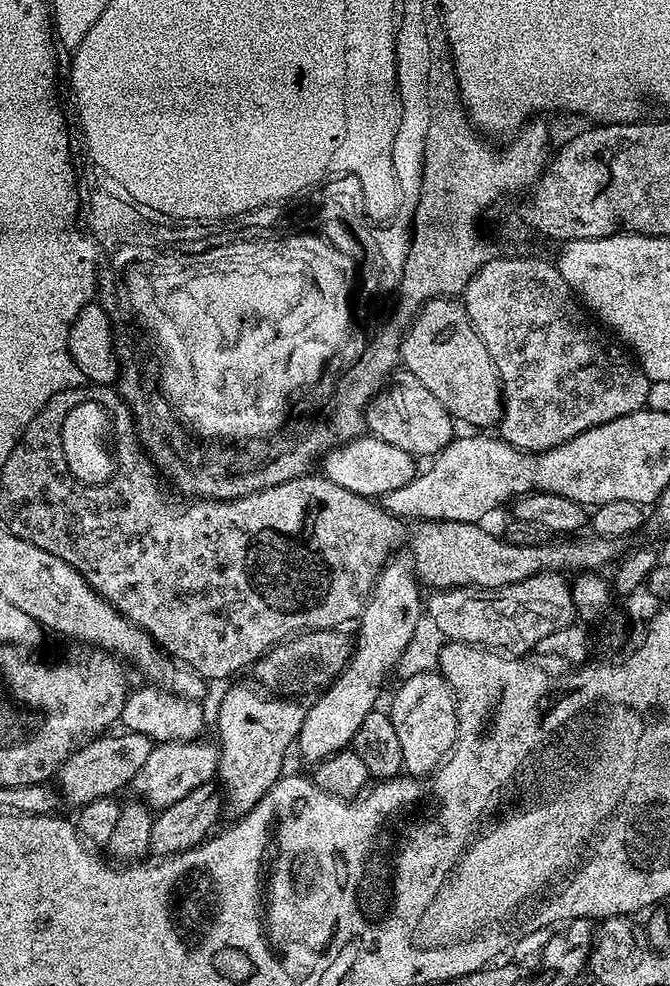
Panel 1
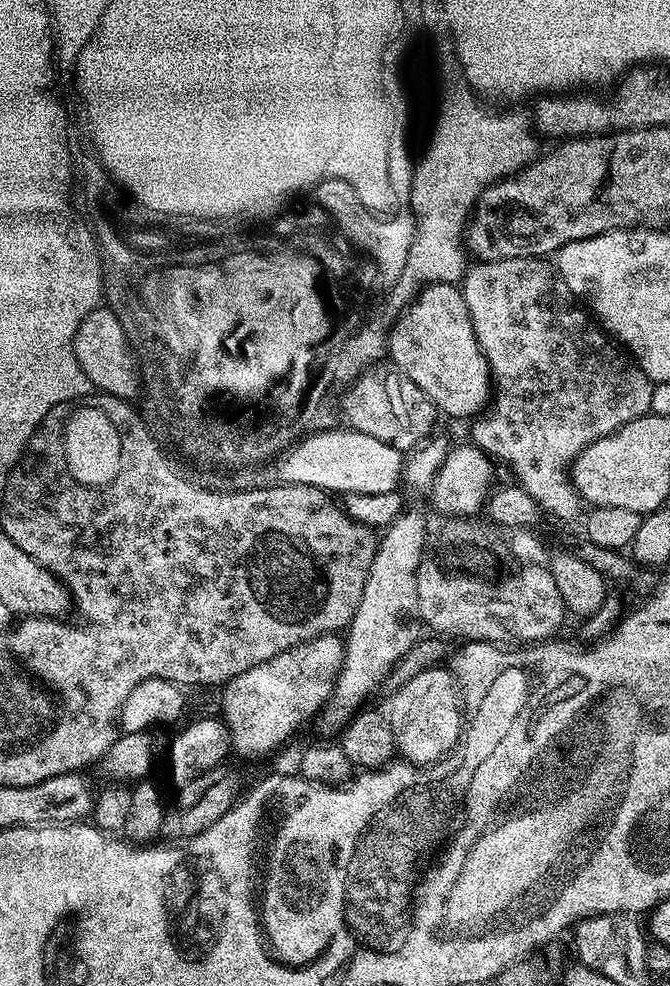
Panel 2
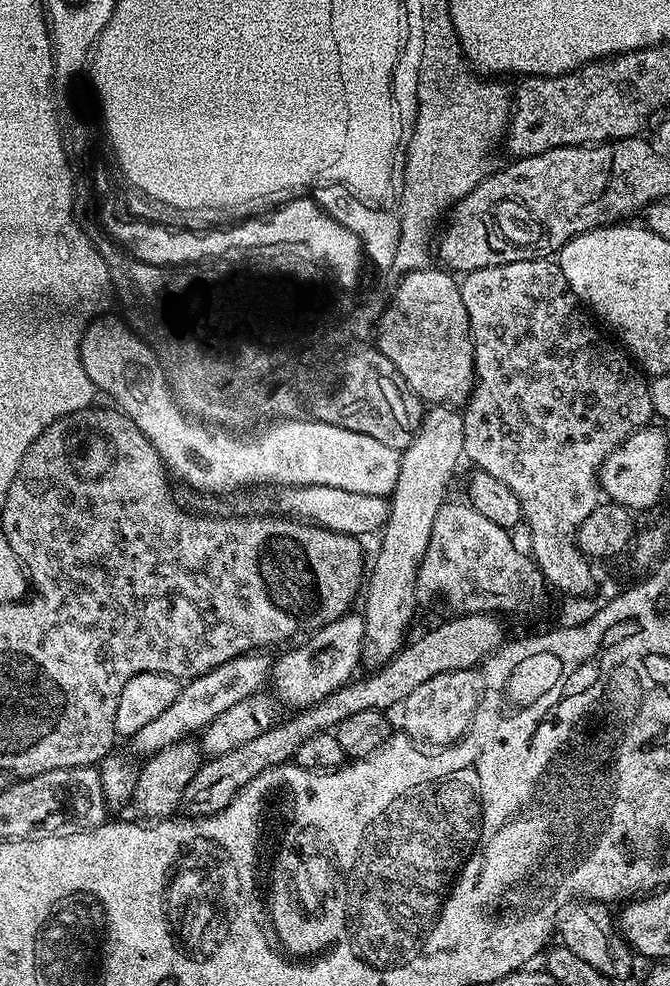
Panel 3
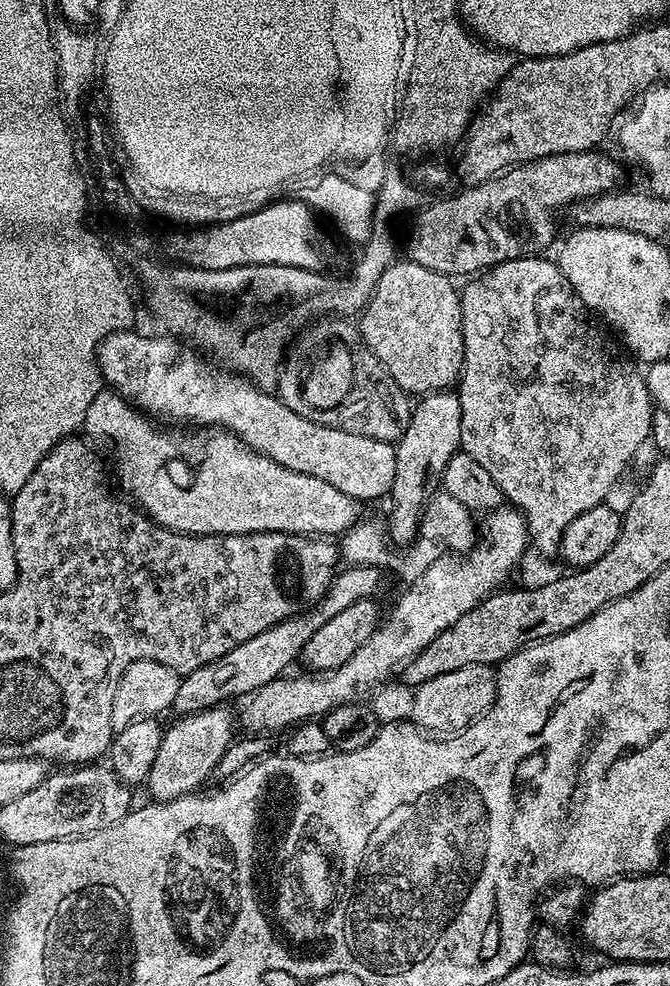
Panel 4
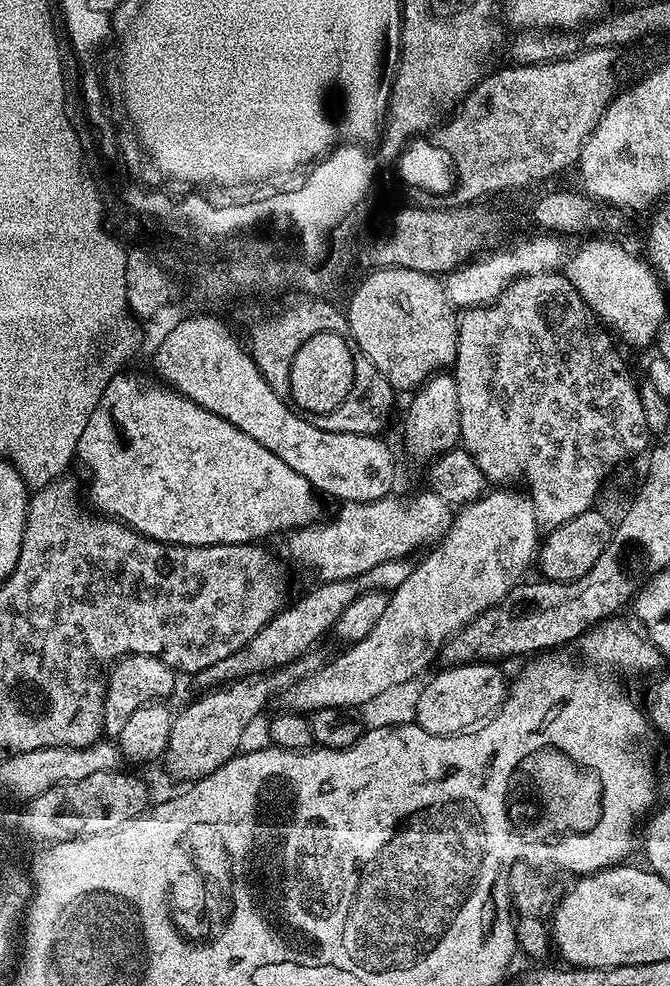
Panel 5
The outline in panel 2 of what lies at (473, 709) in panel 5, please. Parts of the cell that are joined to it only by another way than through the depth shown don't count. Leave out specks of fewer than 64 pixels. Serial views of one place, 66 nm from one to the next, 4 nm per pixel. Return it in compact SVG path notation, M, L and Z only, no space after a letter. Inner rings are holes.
M447 667L427 668L395 689L392 709L386 715L393 726L396 751L407 763L431 766L459 745L466 728L466 712L460 705L461 681Z

